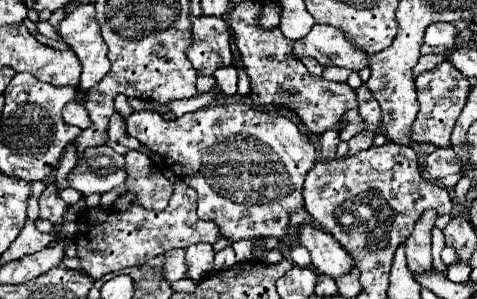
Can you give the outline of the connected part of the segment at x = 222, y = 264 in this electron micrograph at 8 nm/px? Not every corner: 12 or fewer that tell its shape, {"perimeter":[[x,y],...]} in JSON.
{"perimeter":[[232,246],[216,252],[214,270],[228,270],[236,264]]}

